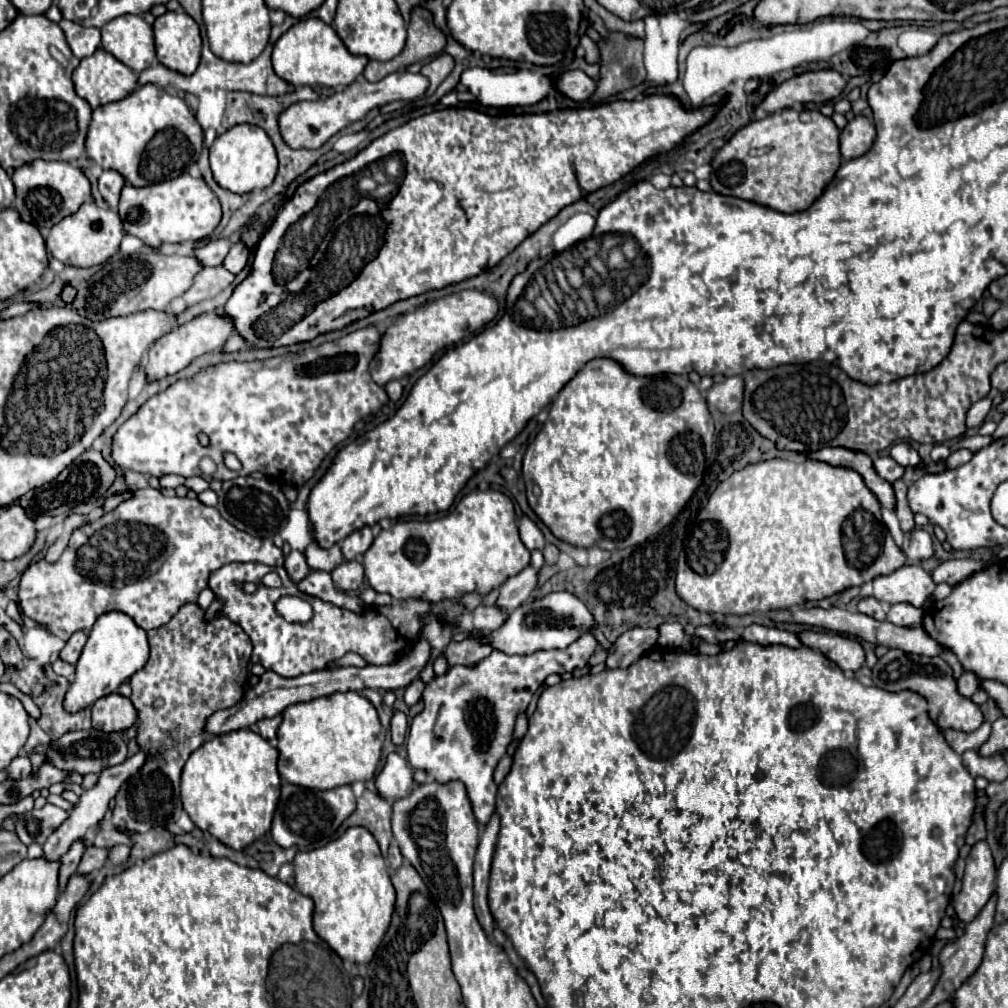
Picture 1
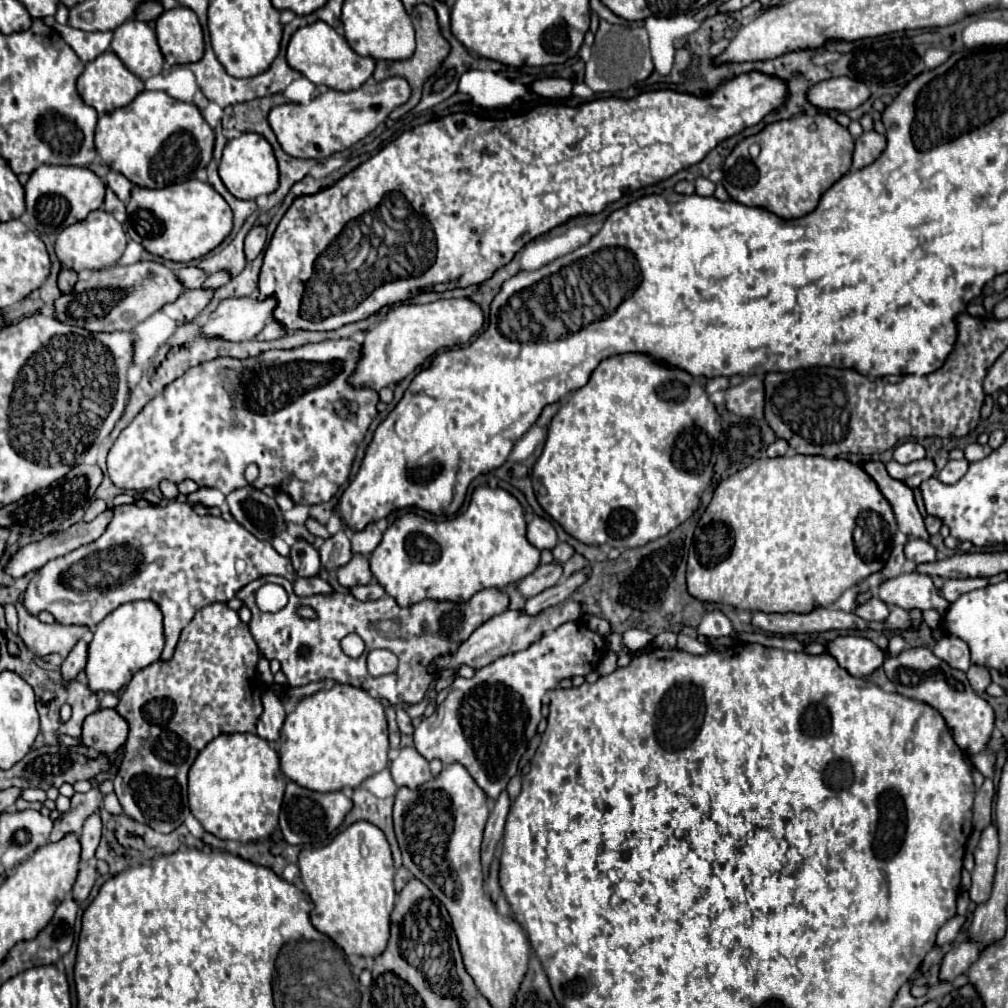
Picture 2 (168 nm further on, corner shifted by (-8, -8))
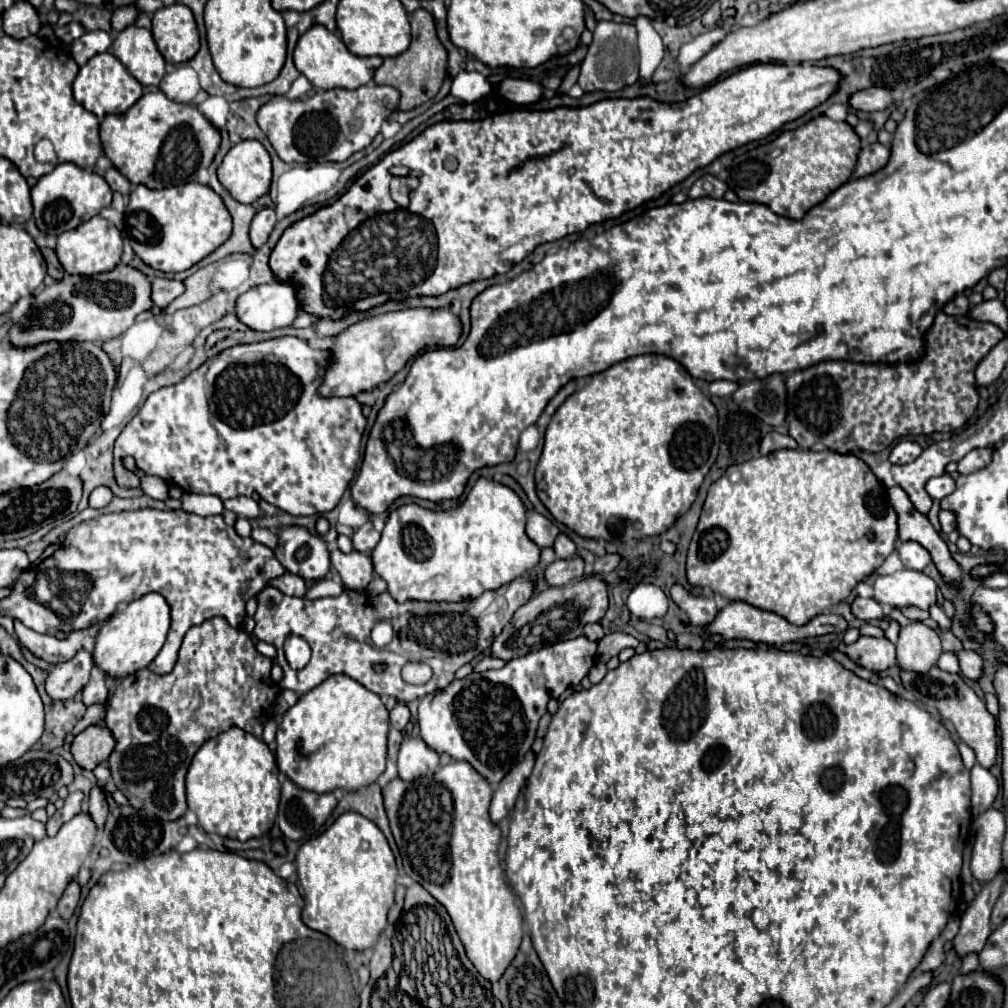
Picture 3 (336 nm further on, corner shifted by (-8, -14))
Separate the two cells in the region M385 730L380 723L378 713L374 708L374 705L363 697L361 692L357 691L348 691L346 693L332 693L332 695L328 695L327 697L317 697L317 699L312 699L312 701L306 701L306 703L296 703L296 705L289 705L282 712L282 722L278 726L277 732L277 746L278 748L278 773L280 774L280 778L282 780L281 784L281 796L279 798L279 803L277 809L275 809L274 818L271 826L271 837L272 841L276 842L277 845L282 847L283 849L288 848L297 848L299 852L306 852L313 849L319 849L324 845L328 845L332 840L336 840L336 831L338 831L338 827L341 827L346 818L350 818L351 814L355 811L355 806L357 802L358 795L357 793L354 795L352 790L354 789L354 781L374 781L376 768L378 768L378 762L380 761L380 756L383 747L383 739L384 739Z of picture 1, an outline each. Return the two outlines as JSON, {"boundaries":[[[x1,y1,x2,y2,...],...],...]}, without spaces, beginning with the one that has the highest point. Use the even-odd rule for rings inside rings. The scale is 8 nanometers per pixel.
{"boundaries":[[[337,692,306,703,289,705,282,712,282,722,277,732,278,773,282,781,317,791,327,791,342,785,354,787,354,781,370,779,372,782,381,759,384,734,385,730,374,705,361,692]],[[282,781,281,796,277,809,275,809,271,826,270,833,272,841,276,842,276,844,283,849,294,847,297,848,299,852,306,852,319,849,331,843,332,840,336,840,336,831,338,831,338,827,341,827,345,823,346,818,350,818,351,814,355,811,358,795,357,793,354,795,352,790,355,790,354,787,342,785,341,787,328,789,327,791,317,791]]]}

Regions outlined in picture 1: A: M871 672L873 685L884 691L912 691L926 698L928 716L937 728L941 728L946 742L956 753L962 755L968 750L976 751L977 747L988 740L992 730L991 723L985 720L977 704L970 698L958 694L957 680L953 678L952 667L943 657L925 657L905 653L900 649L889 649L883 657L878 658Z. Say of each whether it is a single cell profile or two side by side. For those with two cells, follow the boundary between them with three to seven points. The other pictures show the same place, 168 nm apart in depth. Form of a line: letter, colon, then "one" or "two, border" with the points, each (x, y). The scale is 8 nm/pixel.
A: two, border (985, 720), (974, 730), (957, 730), (948, 727), (942, 731)

